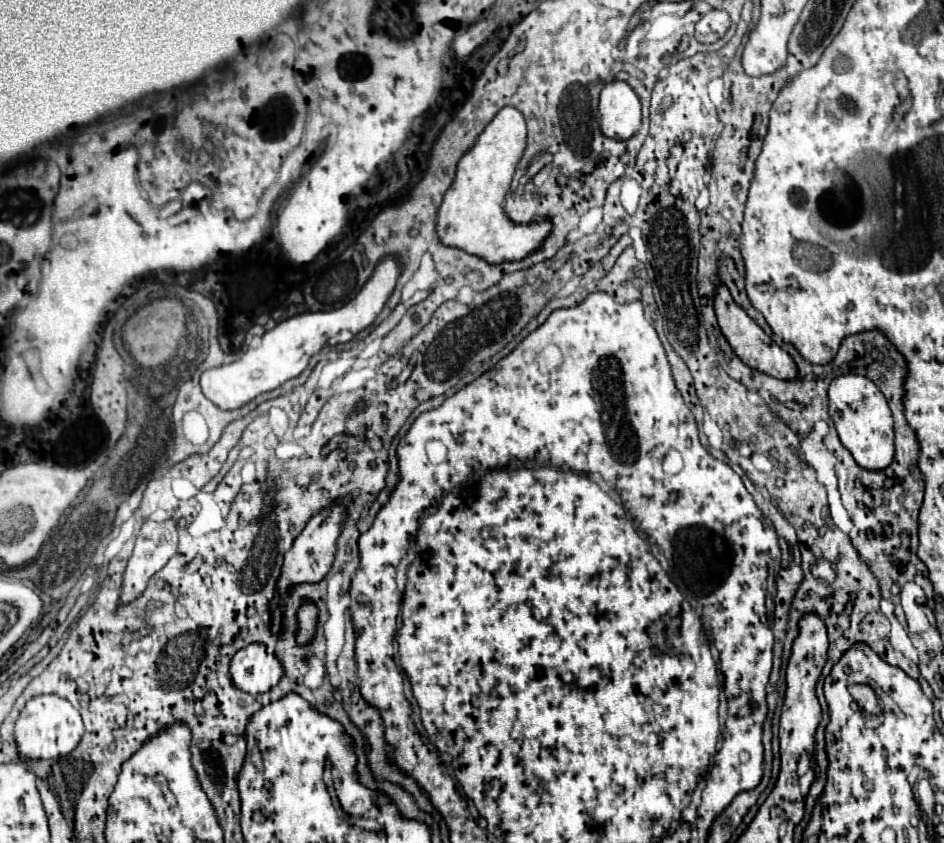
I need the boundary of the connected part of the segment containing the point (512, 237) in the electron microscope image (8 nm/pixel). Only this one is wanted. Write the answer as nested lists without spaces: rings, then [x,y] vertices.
[[[505,106],[487,124],[475,144],[477,146],[473,146],[459,160],[457,176],[443,198],[437,220],[439,240],[445,246],[453,246],[465,250],[467,254],[479,256],[489,264],[523,260],[541,250],[553,232],[553,222],[549,218],[517,224],[503,210],[503,200],[509,192],[515,168],[527,146],[527,126],[523,114],[513,106]]]

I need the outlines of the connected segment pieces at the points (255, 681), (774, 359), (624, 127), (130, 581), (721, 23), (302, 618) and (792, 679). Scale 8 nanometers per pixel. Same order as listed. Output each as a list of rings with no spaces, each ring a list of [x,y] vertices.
[[[251,644],[239,650],[231,662],[231,680],[249,694],[269,692],[281,678],[281,664],[265,652],[265,646]]]
[[[721,286],[721,290],[717,290],[717,298],[715,298],[715,312],[717,312],[717,320],[719,320],[719,326],[721,326],[721,332],[725,334],[727,342],[733,346],[735,354],[751,368],[755,370],[761,370],[773,378],[779,378],[779,380],[795,380],[797,378],[797,364],[795,360],[785,352],[781,350],[747,314],[745,310],[741,310],[729,290],[725,290],[725,286]]]
[[[621,80],[609,82],[599,100],[601,132],[609,138],[627,140],[641,126],[641,102],[635,90]]]
[[[147,520],[143,524],[143,528],[139,530],[137,534],[137,542],[135,542],[135,550],[127,562],[127,568],[125,568],[125,576],[123,576],[123,586],[121,586],[121,606],[127,606],[129,600],[135,600],[139,598],[145,588],[147,588],[147,582],[149,578],[159,572],[167,562],[169,558],[177,552],[177,526],[173,520],[165,520],[165,522],[153,522],[153,520]]]
[[[709,10],[697,22],[695,38],[703,44],[717,42],[725,36],[725,32],[729,30],[729,24],[731,24],[731,20],[729,20],[729,14],[725,10]]]
[[[305,604],[299,608],[299,632],[297,632],[297,642],[307,644],[315,632],[315,622],[317,622],[317,608],[313,604]]]
[[[813,612],[803,614],[799,620],[799,634],[793,642],[793,650],[787,666],[787,692],[781,708],[781,726],[779,726],[779,740],[781,742],[801,740],[803,752],[815,748],[815,730],[821,722],[821,706],[815,696],[815,686],[821,676],[821,668],[827,662],[827,648],[829,648],[829,640],[827,640],[825,622]]]

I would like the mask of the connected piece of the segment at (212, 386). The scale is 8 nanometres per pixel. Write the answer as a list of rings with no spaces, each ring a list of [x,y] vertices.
[[[385,258],[379,262],[379,266],[375,268],[373,276],[367,280],[363,290],[343,308],[337,308],[331,312],[305,312],[305,314],[297,314],[279,322],[273,330],[263,334],[259,346],[249,348],[239,360],[205,370],[201,374],[203,394],[219,408],[233,410],[251,402],[259,394],[275,390],[287,380],[297,378],[307,368],[309,358],[317,354],[325,344],[327,346],[345,344],[353,340],[357,332],[365,330],[377,318],[377,314],[383,310],[389,294],[395,288],[397,276],[399,276],[397,262],[393,258]]]

